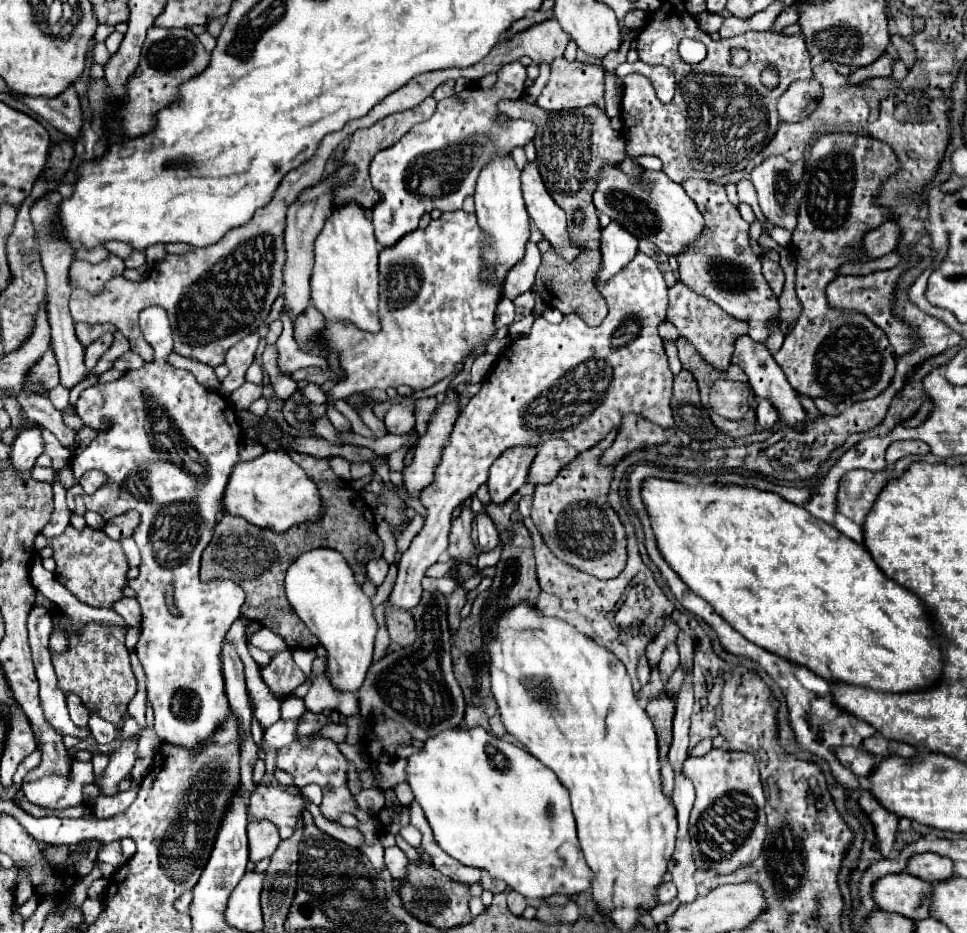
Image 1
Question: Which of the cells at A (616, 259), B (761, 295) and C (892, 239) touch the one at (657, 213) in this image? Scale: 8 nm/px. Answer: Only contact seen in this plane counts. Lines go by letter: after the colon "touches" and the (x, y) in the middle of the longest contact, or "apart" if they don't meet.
A: touches (625, 229)
B: touches (700, 214)
C: apart

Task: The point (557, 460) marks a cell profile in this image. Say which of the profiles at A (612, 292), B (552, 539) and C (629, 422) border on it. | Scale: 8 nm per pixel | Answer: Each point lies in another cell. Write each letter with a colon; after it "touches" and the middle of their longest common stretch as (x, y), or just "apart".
A: touches (561, 439)
B: touches (558, 473)
C: apart

